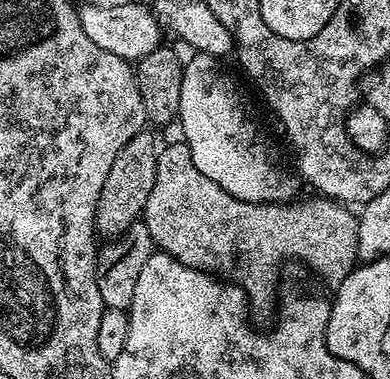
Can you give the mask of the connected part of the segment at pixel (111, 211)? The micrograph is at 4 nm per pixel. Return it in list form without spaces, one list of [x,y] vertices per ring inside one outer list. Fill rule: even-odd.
[[[152,130],[140,131],[123,149],[119,149],[119,154],[115,157],[115,162],[111,164],[111,170],[107,172],[107,181],[103,181],[103,193],[99,193],[99,205],[95,213],[96,234],[102,240],[108,241],[122,235],[132,223],[138,222],[144,216],[147,197],[151,197],[151,188],[155,186],[155,169],[157,168],[157,156],[159,154],[159,139],[151,133]]]

